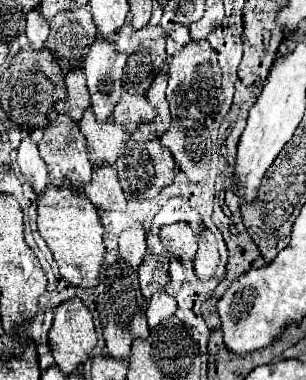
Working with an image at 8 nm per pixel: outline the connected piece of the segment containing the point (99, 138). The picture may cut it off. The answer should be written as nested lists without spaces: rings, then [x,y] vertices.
[[[85,111],[79,129],[87,139],[89,161],[93,165],[113,165],[119,159],[125,147],[125,133],[113,121],[97,123],[93,111]]]

